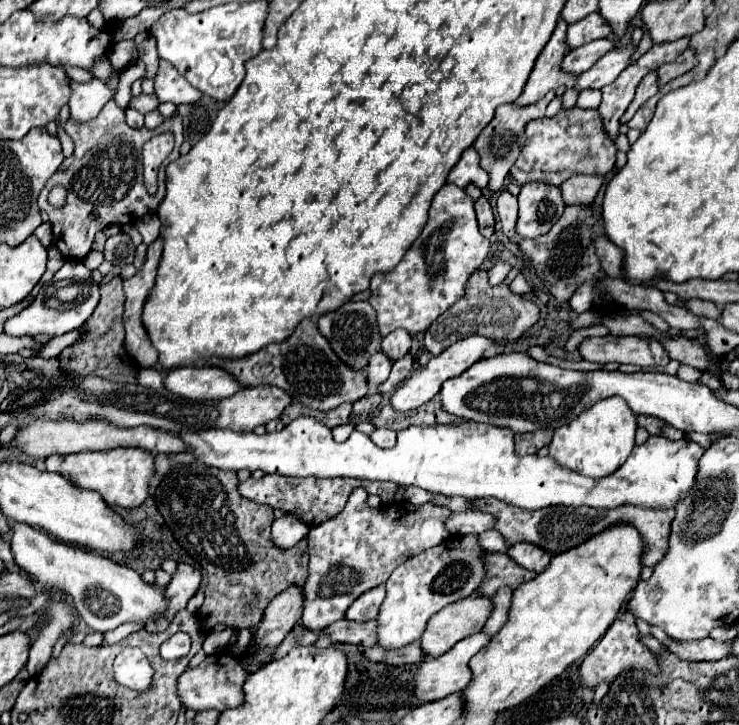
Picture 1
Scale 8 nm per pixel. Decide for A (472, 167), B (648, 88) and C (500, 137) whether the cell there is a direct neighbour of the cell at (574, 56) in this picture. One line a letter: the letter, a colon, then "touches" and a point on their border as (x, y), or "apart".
A: apart
B: apart
C: apart

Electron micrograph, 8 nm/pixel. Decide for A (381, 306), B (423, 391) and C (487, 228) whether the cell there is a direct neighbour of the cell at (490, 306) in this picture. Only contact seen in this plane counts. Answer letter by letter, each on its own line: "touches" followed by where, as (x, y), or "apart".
A: touches (454, 302)
B: touches (464, 338)
C: apart

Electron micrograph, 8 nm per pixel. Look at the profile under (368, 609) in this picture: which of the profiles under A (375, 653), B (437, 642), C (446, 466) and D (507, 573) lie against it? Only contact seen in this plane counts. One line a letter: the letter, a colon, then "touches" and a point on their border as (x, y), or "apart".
A: apart
B: apart
C: apart
D: apart

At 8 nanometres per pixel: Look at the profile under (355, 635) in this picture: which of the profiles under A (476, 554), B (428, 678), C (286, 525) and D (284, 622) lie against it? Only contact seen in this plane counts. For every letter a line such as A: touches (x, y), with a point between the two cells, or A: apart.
A: touches (376, 632)
B: apart
C: apart
D: apart

